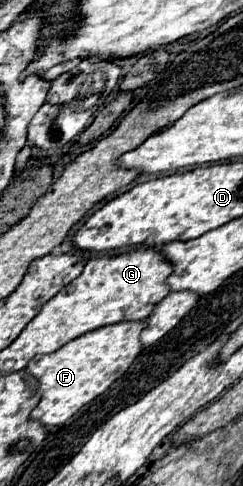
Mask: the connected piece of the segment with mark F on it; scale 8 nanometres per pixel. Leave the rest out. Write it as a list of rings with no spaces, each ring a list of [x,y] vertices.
[[[121,322],[111,326],[101,326],[97,330],[91,330],[59,350],[43,356],[35,356],[27,362],[27,372],[35,374],[39,380],[41,400],[31,410],[31,420],[41,422],[45,428],[65,424],[73,414],[78,413],[87,402],[95,400],[119,374],[127,372],[127,366],[131,366],[133,358],[141,352],[139,332],[143,330],[143,322]]]

